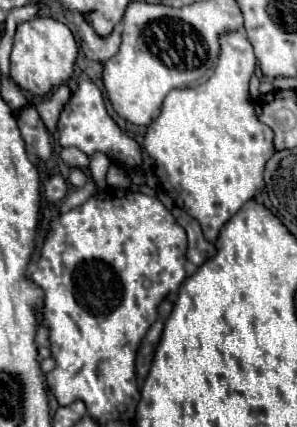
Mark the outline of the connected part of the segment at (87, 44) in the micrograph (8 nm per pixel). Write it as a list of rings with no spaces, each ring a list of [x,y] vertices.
[[[82,17],[80,25],[78,25],[78,37],[80,37],[80,45],[82,45],[84,55],[88,59],[94,59],[100,63],[114,57],[118,53],[118,47],[120,47],[120,33],[118,31],[112,31],[110,35],[100,37],[92,29],[92,25],[88,23],[86,17]]]

